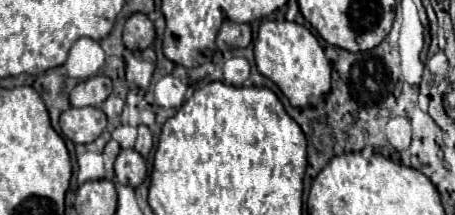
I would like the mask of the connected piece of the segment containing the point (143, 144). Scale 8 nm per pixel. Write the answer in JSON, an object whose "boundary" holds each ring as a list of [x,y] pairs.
{"boundary":[[[139,126],[139,136],[137,136],[137,142],[135,142],[135,150],[141,156],[147,156],[151,152],[151,146],[153,146],[153,138],[151,138],[149,128],[147,126]]]}

